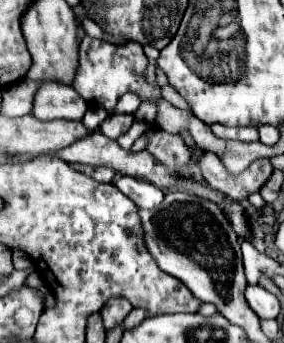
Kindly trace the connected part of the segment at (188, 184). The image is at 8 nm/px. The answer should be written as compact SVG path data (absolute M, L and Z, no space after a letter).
M95 131L95 133L89 133L87 137L83 137L83 139L75 141L73 145L69 145L67 149L51 151L51 153L47 153L47 155L49 155L49 157L55 157L55 159L61 159L61 161L67 161L67 163L87 163L87 165L93 165L93 167L107 165L107 167L113 167L113 169L117 169L117 171L119 171L119 173L123 173L123 175L147 179L149 183L157 185L159 189L163 189L163 187L167 187L167 189L173 189L173 187L177 187L177 185L183 185L187 191L191 191L191 193L195 193L195 195L199 195L199 197L213 199L213 201L215 201L217 205L221 205L223 209L229 209L229 211L231 211L231 225L233 225L235 233L237 233L237 235L241 235L243 239L249 239L249 237L251 237L251 231L249 231L247 217L243 215L243 209L241 209L241 205L239 205L239 203L233 203L229 197L225 197L225 195L221 195L221 193L213 191L213 189L209 189L209 187L203 187L203 185L199 185L199 183L195 183L195 181L191 181L191 179L185 179L185 177L167 177L167 169L163 169L163 165L159 165L157 161L153 161L153 157L151 157L147 151L139 151L139 153L131 155L129 151L121 149L121 147L117 145L117 141L113 141L113 139L107 139L107 137L105 137L105 135L101 135L99 131Z

